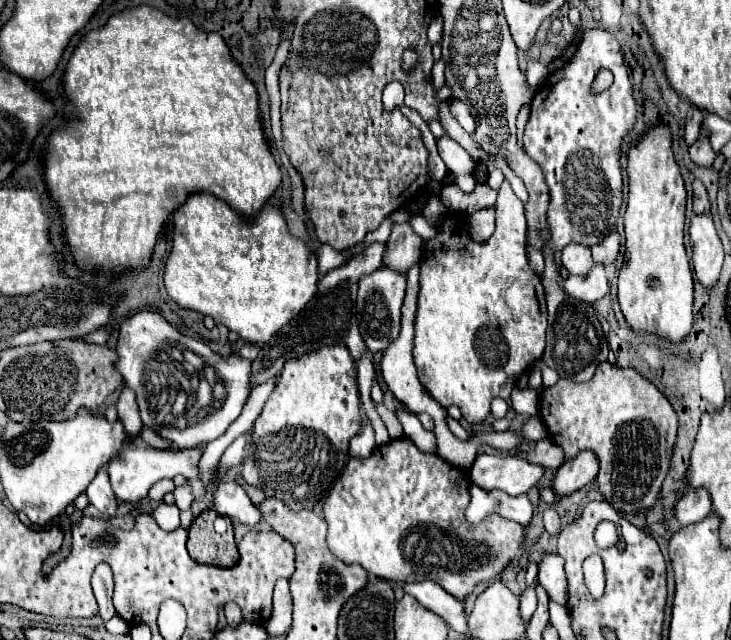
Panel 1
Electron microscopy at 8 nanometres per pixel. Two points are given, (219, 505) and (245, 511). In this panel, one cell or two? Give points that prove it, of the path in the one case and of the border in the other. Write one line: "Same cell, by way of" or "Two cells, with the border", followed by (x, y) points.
Same cell, by way of (232, 504)

